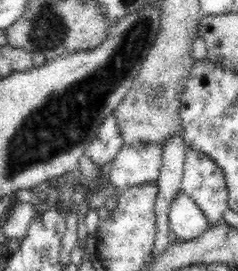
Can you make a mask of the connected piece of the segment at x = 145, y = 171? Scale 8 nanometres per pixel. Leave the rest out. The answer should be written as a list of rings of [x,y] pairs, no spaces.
[[[161,143],[123,145],[110,161],[107,185],[121,192],[145,182],[156,183],[162,166]]]

